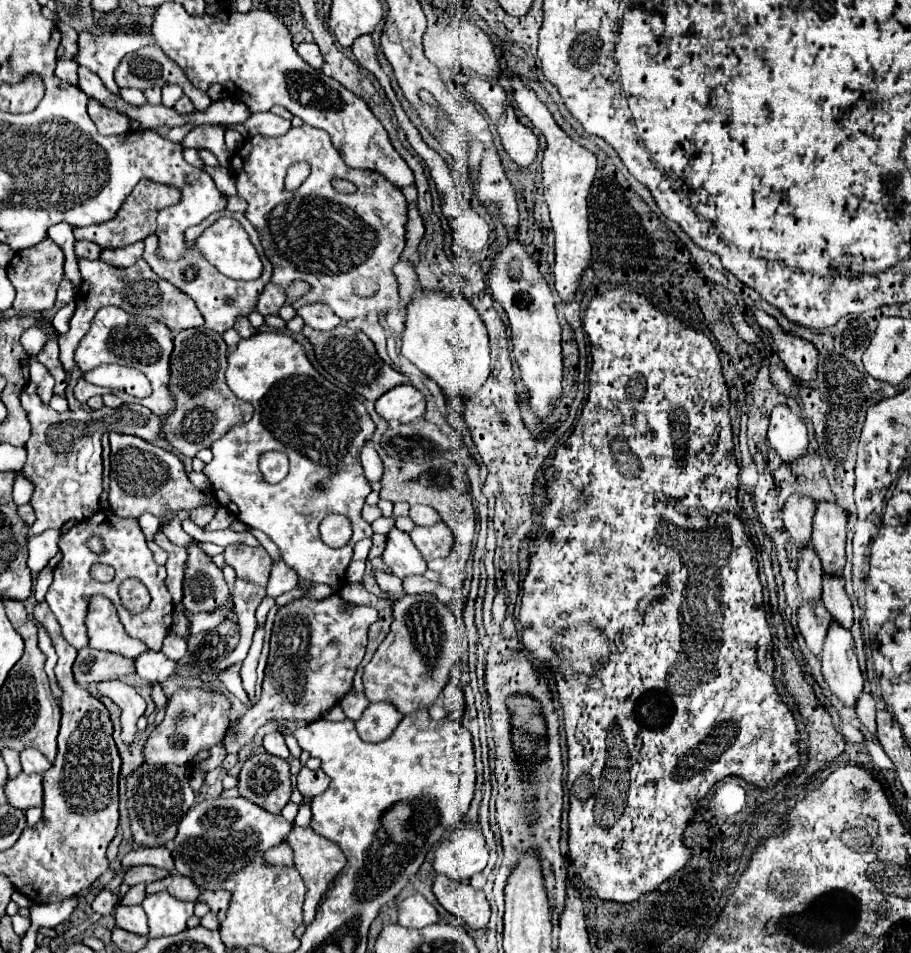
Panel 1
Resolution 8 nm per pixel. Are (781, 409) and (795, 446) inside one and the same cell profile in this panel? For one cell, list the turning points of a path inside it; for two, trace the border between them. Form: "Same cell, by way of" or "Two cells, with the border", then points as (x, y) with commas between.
Same cell, by way of (777, 418)

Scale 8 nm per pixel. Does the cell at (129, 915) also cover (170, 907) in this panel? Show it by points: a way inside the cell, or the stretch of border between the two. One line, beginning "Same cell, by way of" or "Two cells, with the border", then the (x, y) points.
Two cells, with the border (141, 905), (141, 907), (144, 909), (144, 912), (146, 913), (147, 923), (149, 926), (149, 934), (147, 936)

